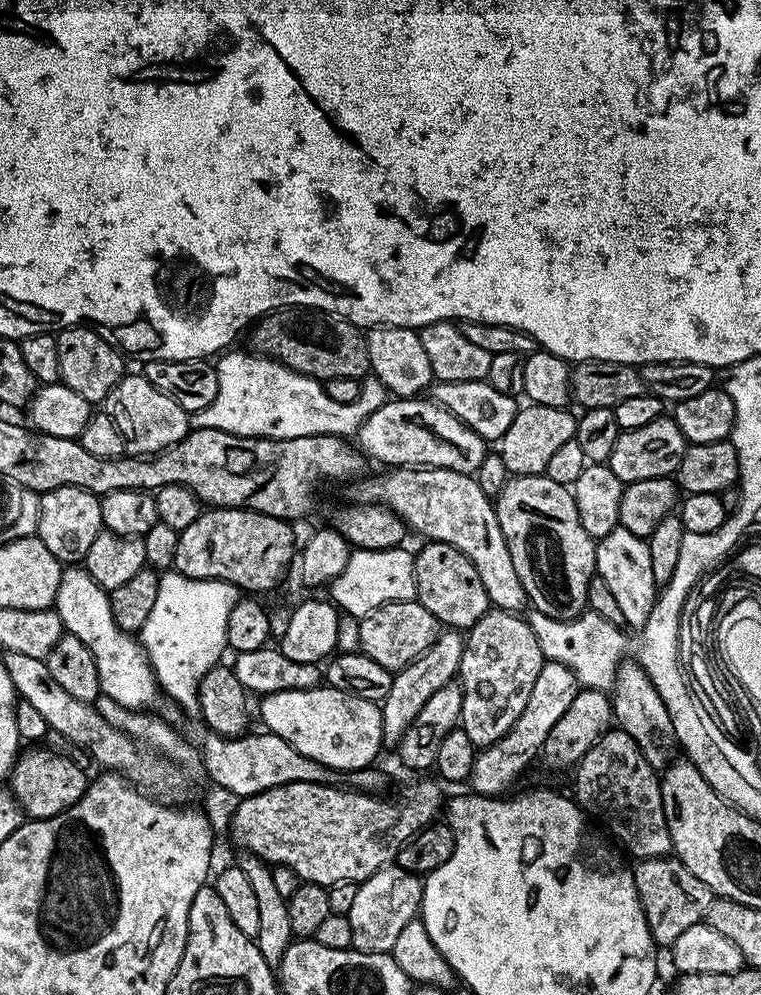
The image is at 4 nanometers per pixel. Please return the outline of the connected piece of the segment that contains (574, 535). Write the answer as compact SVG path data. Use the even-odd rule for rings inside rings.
M546 474L539 476L512 476L505 482L503 490L494 500L498 526L502 530L502 538L506 538L506 550L510 550L510 559L514 561L514 570L518 573L518 579L522 581L522 586L526 586L526 594L531 607L537 612L546 614L546 618L551 620L575 620L581 612L588 608L588 591L592 577L596 575L596 546L597 541L592 539L590 534L582 526L582 518L578 518L578 506L575 498L572 497L571 487L567 484L554 482Z

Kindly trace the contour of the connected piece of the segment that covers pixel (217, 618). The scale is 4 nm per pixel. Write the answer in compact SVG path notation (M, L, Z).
M168 570L160 577L160 585L158 586L158 598L154 602L154 610L150 610L150 618L146 618L146 622L140 627L138 639L144 645L144 652L148 655L148 661L152 664L152 669L156 675L157 682L160 683L160 691L170 700L175 700L180 705L181 709L192 710L199 709L200 699L196 696L198 694L198 686L200 679L206 674L206 670L210 670L221 659L220 656L226 652L228 648L228 639L226 638L226 618L230 618L230 610L236 604L238 599L238 589L235 584L228 584L225 580L195 580L189 576L183 576L181 572L175 570Z

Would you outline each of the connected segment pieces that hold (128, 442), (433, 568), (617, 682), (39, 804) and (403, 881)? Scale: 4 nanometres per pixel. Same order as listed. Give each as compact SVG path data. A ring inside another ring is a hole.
M143 374L123 376L114 386L114 390L110 390L107 403L112 404L111 415L115 416L117 426L124 432L124 451L129 456L147 458L156 455L157 452L165 452L167 448L173 448L175 444L182 442L182 438L186 438L189 434L190 414L186 410L182 410L182 406L178 406L178 402L174 402L174 398L162 394L162 390L154 387Z
M433 540L423 545L421 552L415 553L416 599L441 625L452 630L473 628L478 618L490 611L486 586L482 586L482 578L478 578L478 570L474 570L474 562L462 554L454 546L446 542Z
M639 663L622 664L615 669L614 687L610 692L615 723L619 731L634 738L638 750L642 750L646 762L650 762L652 768L663 770L678 756L678 741L669 701L662 695L655 679L648 675L643 666Z
M44 746L29 747L32 748L29 752L21 751L10 773L10 791L20 803L25 817L33 820L57 816L62 810L74 806L74 802L82 798L90 783L90 776L87 776L70 757L40 747Z
M398 866L380 868L370 878L359 881L354 894L354 906L350 906L347 915L352 931L352 947L357 952L391 953L402 926L417 919L423 893L421 877Z

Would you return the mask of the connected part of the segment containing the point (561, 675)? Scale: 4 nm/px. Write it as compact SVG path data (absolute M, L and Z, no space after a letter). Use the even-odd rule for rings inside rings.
M553 660L545 662L542 670L538 670L538 678L534 682L534 690L530 690L530 699L526 701L526 710L510 726L508 733L498 742L490 746L479 749L476 754L476 761L469 774L467 783L472 784L471 791L477 796L494 796L499 797L520 775L524 770L531 766L532 759L541 755L546 738L550 730L558 723L558 718L566 714L570 702L582 691L582 685L576 680L572 669L564 664L559 664Z

